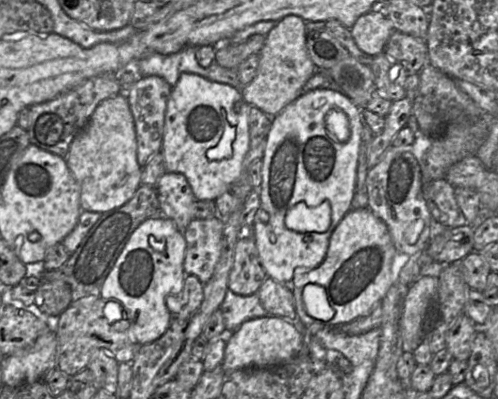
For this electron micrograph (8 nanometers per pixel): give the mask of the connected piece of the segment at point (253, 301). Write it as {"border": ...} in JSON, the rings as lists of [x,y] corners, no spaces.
{"border":[[[231,290],[226,292],[220,310],[224,317],[226,333],[234,332],[243,322],[270,315],[262,306],[258,294],[237,295]]]}

